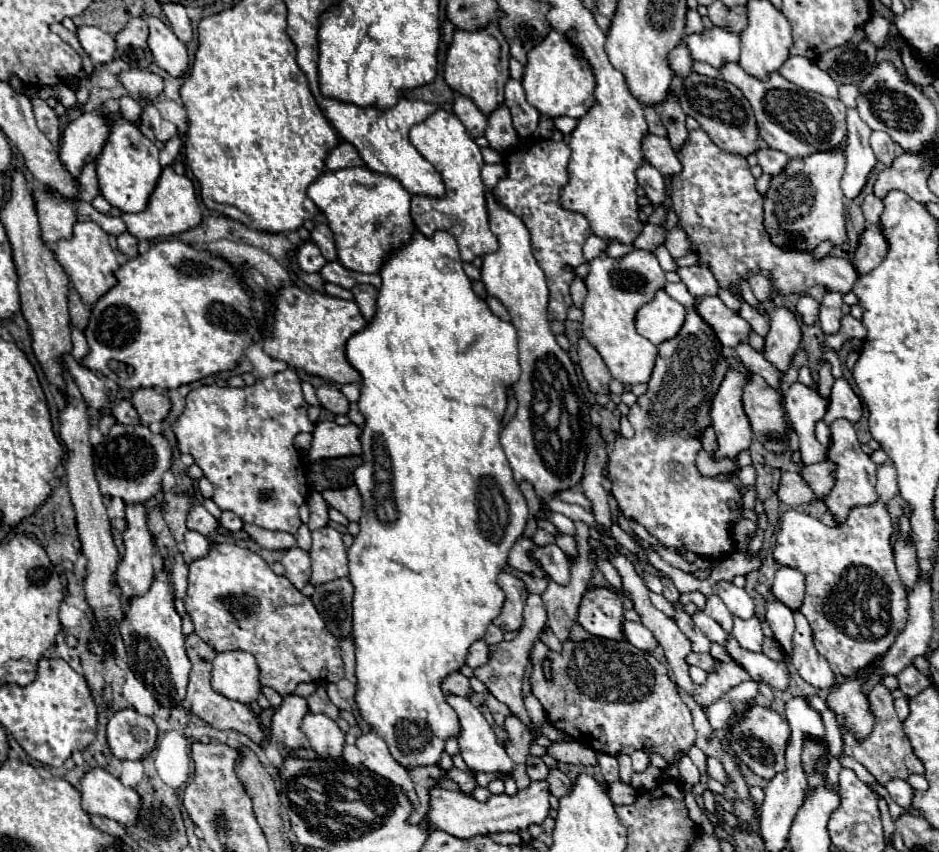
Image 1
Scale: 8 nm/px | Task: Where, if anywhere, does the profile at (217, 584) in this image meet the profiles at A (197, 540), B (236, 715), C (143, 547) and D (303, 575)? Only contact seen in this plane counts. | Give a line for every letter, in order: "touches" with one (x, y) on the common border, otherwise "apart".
A: touches (201, 558)
B: touches (205, 642)
C: apart
D: touches (291, 583)

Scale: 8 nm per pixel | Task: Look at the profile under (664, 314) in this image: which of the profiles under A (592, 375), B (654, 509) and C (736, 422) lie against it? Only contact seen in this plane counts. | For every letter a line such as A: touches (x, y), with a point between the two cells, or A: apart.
A: apart
B: touches (677, 333)
C: apart

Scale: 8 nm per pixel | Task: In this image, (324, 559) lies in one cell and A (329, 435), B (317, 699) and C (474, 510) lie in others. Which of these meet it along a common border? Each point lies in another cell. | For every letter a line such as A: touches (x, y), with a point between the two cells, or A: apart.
A: apart
B: apart
C: touches (347, 563)

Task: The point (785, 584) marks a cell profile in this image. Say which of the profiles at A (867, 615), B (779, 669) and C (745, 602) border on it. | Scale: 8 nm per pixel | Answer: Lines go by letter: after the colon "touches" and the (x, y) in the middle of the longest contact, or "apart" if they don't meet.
A: touches (805, 581)
B: apart
C: apart

